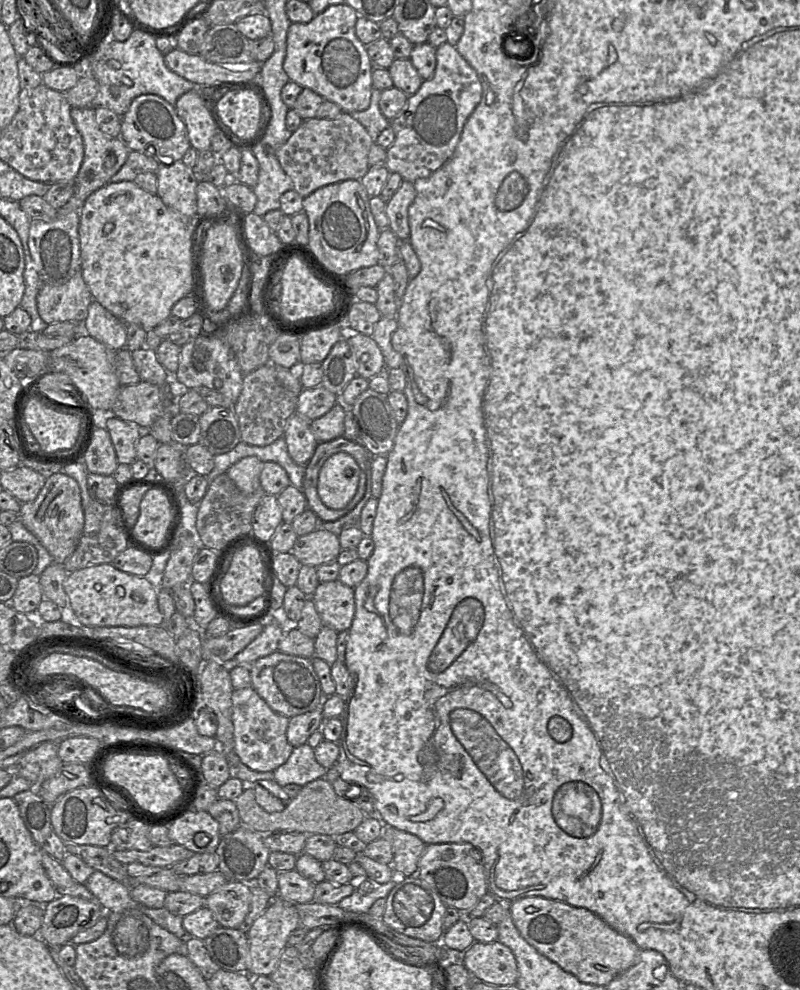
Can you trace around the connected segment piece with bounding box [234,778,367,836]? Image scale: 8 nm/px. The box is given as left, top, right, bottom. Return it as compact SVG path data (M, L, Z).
M318 778L302 786L300 792L291 798L284 810L269 813L255 799L253 788L247 788L234 800L241 822L244 826L259 834L270 834L279 831L300 832L306 835L326 834L337 836L354 831L367 816L351 801L338 796L325 778Z

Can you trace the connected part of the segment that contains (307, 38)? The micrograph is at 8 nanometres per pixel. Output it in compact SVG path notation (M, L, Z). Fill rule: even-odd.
M335 4L316 14L308 23L291 23L287 34L283 68L290 81L337 104L344 113L366 110L371 100L374 66L367 45L356 35L358 17L348 4Z

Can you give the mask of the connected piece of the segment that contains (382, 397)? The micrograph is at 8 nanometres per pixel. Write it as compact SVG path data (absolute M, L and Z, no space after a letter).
M368 388L348 408L356 420L358 441L371 455L387 455L400 425L391 411L388 394Z

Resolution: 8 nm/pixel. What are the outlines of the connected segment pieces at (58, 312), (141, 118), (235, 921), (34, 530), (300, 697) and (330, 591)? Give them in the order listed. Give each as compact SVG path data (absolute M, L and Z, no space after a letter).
M80 270L63 285L42 285L37 294L37 309L47 324L63 321L82 324L92 301Z
M154 94L140 95L131 102L121 117L120 138L130 151L142 152L155 158L159 168L182 160L191 147L186 127L177 115L175 107Z
M228 881L205 898L205 906L224 928L238 929L249 913L250 902L250 883L239 881Z
M62 472L46 478L36 498L21 503L18 519L47 549L53 561L63 564L74 552L84 528L84 510L77 481Z
M279 650L249 666L251 686L275 712L291 718L321 709L325 698L312 658L289 655Z
M339 579L322 582L311 597L323 626L336 632L349 630L355 614L354 588Z

